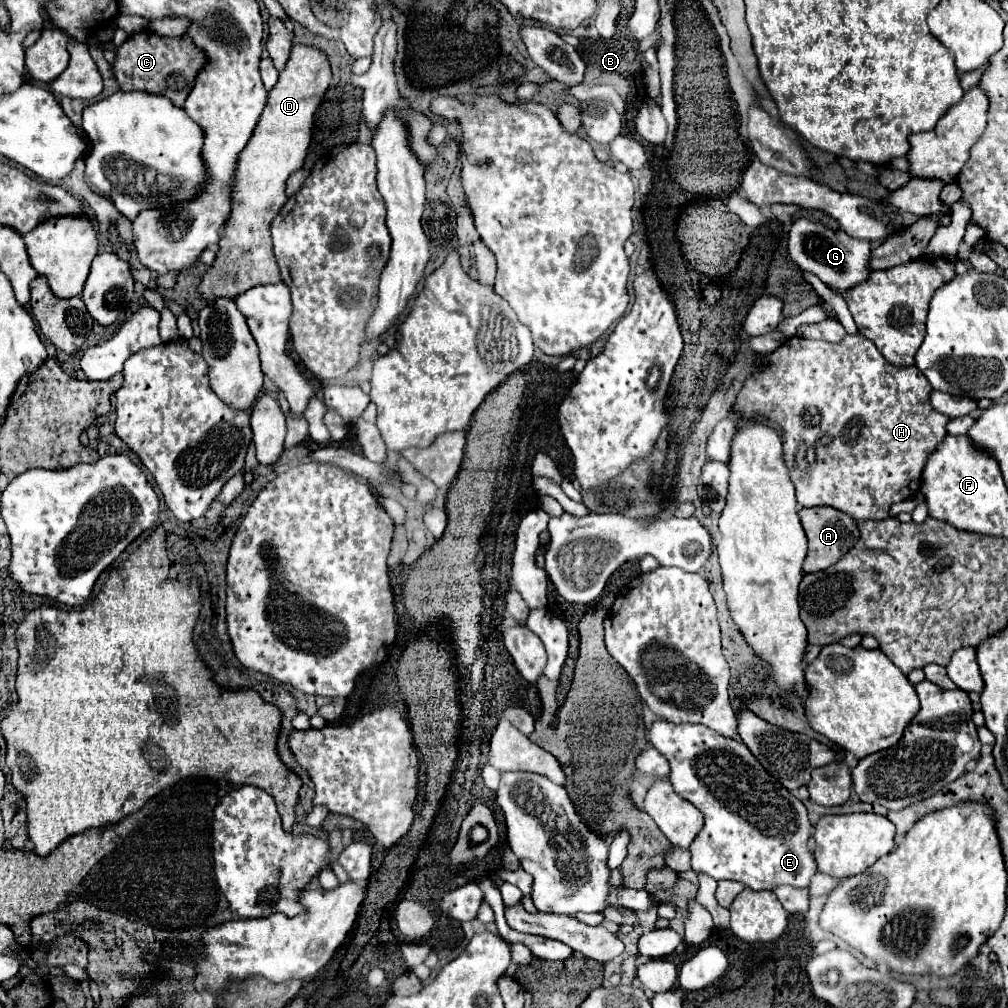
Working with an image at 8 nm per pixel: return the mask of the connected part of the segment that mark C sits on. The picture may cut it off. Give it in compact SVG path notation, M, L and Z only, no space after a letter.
M150 29L132 33L120 47L114 49L114 75L124 91L148 91L168 97L176 107L182 107L196 83L196 73L208 65L208 57L188 37L162 37Z

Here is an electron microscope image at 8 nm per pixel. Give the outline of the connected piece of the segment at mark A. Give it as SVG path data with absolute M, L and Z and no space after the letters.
M810 507L798 511L802 527L808 537L808 555L804 559L804 573L814 573L828 569L834 565L856 541L858 541L858 527L856 521L850 519L846 513L832 509L832 507Z

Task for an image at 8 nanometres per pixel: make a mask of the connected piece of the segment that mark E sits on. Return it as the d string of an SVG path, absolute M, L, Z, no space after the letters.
M656 719L648 729L648 743L660 755L666 757L670 765L668 781L672 783L674 791L686 801L690 801L704 815L704 827L690 847L692 869L696 873L704 871L716 881L722 879L740 881L756 891L774 889L778 885L792 885L792 887L810 885L810 877L814 875L816 865L808 849L812 825L808 821L806 807L780 781L768 775L768 771L754 759L754 755L742 741L716 735L716 731L704 725L688 725L688 723L676 725L670 721Z

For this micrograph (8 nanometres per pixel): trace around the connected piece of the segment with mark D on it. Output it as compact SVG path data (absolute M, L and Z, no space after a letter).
M292 45L290 59L280 73L278 83L268 93L268 101L254 129L254 135L240 153L232 213L224 225L224 237L218 243L220 251L216 261L204 273L200 283L200 295L204 299L234 299L236 295L242 295L256 285L282 281L278 263L272 253L270 223L286 203L286 179L304 165L312 141L314 117L330 83L332 67L328 55L312 45Z

